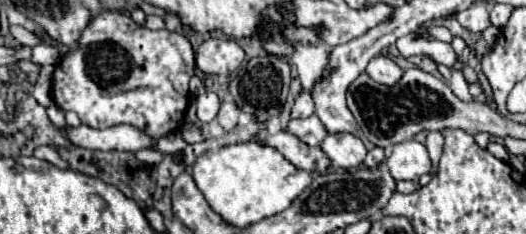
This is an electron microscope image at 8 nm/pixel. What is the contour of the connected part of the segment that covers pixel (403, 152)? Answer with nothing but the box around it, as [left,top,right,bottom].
[388,140,430,182]

